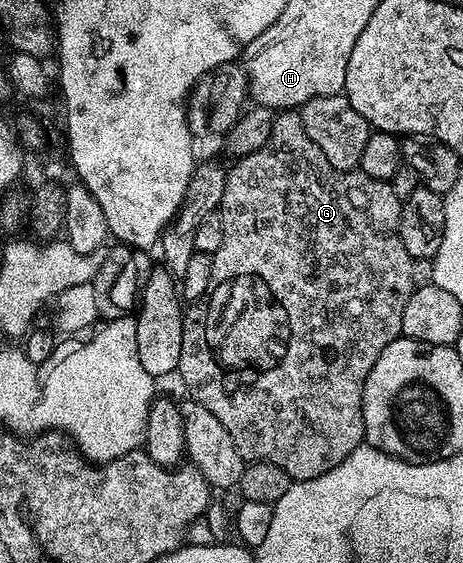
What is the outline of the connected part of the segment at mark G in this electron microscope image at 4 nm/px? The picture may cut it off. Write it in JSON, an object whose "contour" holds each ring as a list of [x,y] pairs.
{"contour":[[[296,109],[281,110],[273,118],[270,137],[266,141],[266,145],[262,145],[262,149],[258,149],[249,155],[241,154],[239,158],[240,160],[232,168],[228,167],[226,171],[225,189],[218,208],[222,225],[224,226],[224,236],[222,237],[222,245],[218,246],[216,253],[212,255],[210,285],[206,289],[203,299],[193,302],[184,313],[182,353],[180,354],[178,376],[180,375],[181,381],[188,386],[188,391],[192,394],[189,396],[195,402],[201,403],[206,409],[210,409],[210,413],[214,413],[214,417],[218,417],[218,421],[222,421],[222,429],[226,429],[226,433],[230,433],[230,441],[234,441],[236,452],[245,461],[248,463],[273,463],[278,465],[278,469],[285,471],[294,481],[317,479],[322,477],[322,473],[330,473],[330,469],[334,469],[334,465],[342,465],[342,461],[346,461],[346,457],[350,457],[350,453],[354,453],[354,449],[358,449],[365,442],[364,418],[362,417],[364,382],[370,373],[370,369],[374,369],[374,361],[378,361],[382,349],[386,349],[386,345],[390,345],[390,341],[401,338],[402,313],[406,310],[406,301],[410,301],[414,290],[414,282],[412,283],[414,261],[410,257],[410,253],[406,253],[406,249],[400,240],[400,204],[402,201],[395,195],[391,182],[370,177],[365,171],[359,169],[354,171],[335,171],[330,165],[330,161],[326,161],[326,156],[322,153],[322,149],[318,149],[318,145],[314,145],[314,141],[310,141],[310,137],[306,137],[306,125],[302,125],[302,117],[299,110]]]}

